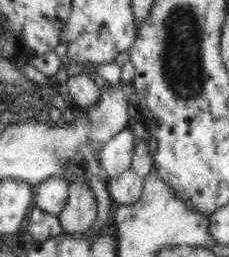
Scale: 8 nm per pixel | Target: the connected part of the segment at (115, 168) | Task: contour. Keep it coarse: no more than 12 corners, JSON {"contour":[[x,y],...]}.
{"contour":[[127,128],[97,149],[105,180],[131,169]]}

